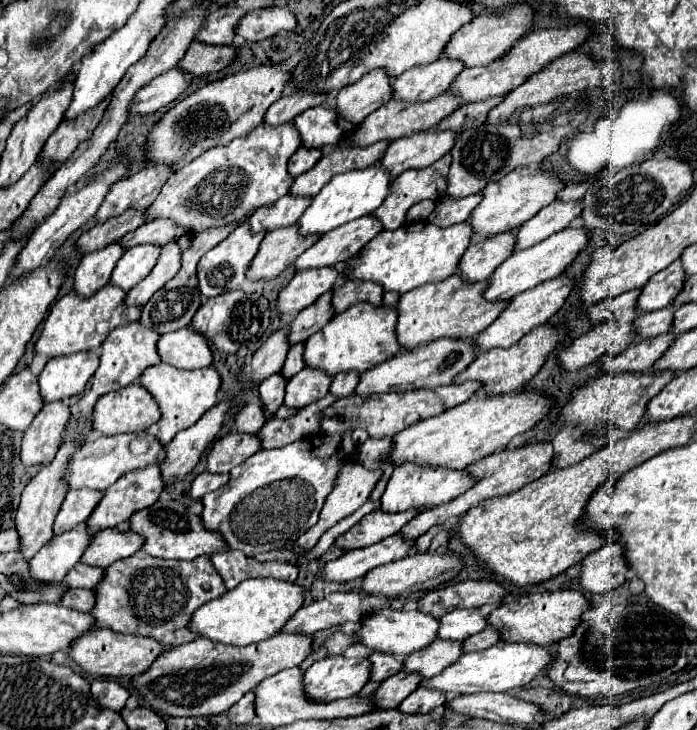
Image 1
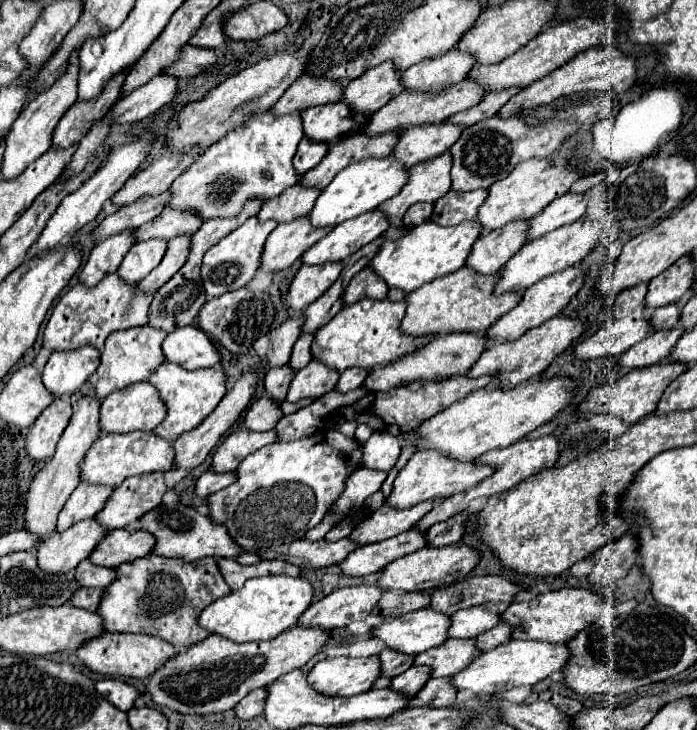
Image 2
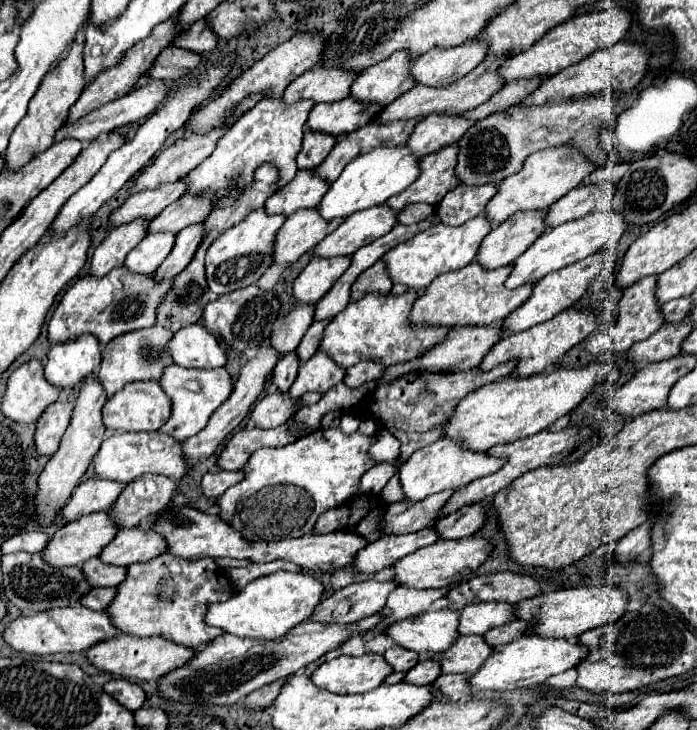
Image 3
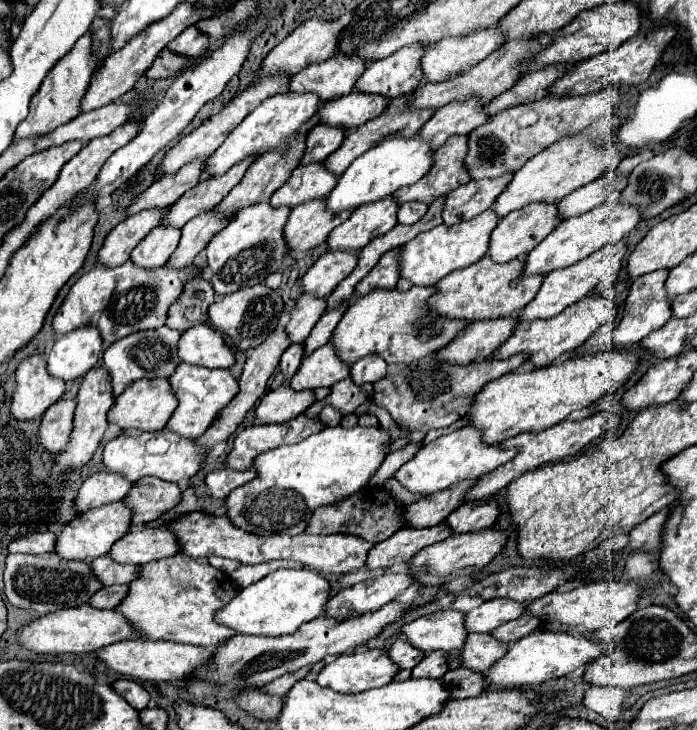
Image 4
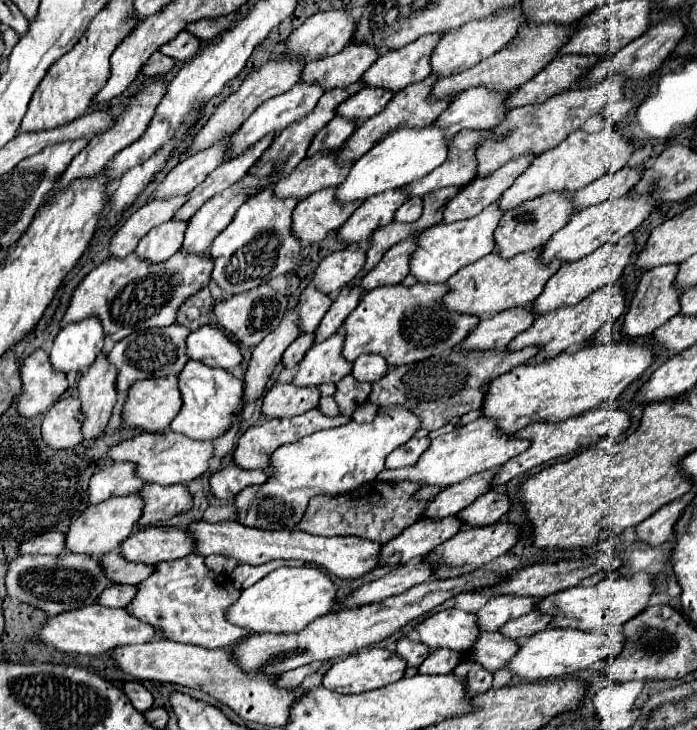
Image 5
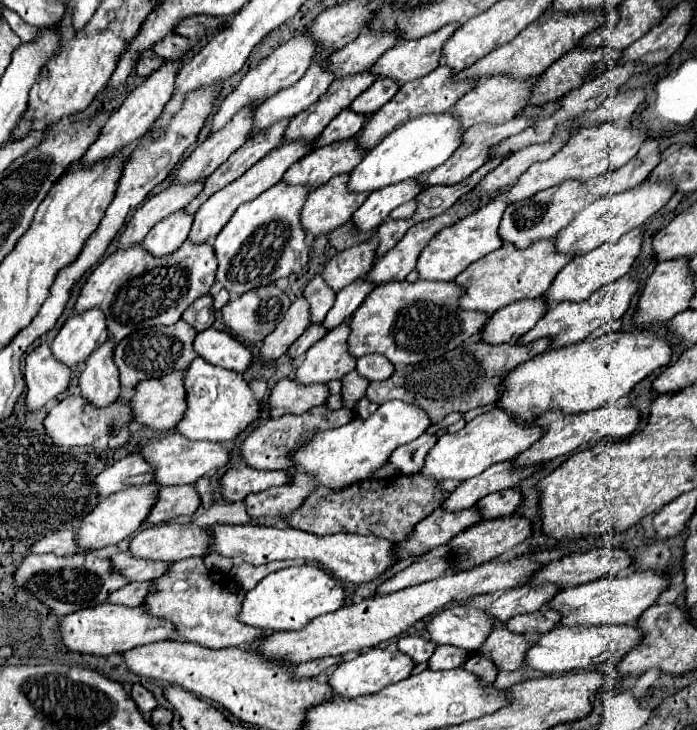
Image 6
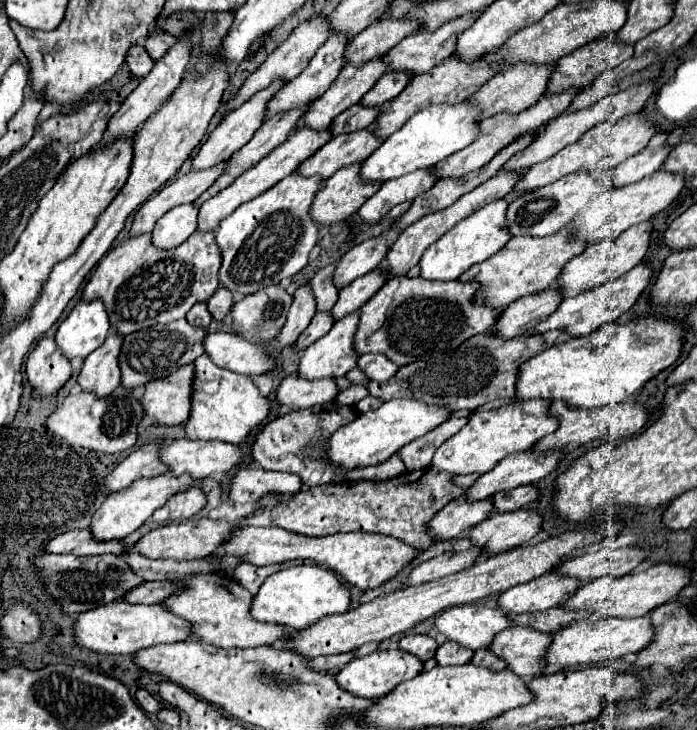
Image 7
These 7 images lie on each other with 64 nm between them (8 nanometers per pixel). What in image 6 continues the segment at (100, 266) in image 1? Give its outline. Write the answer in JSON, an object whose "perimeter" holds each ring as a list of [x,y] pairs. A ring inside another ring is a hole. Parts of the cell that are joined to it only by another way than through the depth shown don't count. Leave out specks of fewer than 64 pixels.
{"perimeter":[[[196,182],[196,184],[188,184],[188,186],[172,184],[172,186],[164,188],[160,194],[148,198],[144,202],[144,206],[140,206],[132,214],[128,226],[124,228],[124,232],[118,238],[118,248],[126,250],[126,248],[132,248],[134,244],[140,244],[142,238],[150,232],[150,228],[154,224],[158,224],[160,220],[168,218],[170,214],[182,210],[192,198],[196,198],[202,184],[204,182]]]}

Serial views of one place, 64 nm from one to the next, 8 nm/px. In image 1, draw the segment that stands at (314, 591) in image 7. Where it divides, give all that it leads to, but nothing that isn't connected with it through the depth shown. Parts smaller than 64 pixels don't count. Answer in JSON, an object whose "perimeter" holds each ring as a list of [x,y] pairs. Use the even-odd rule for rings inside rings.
{"perimeter":[[[248,578],[220,598],[202,604],[188,622],[188,630],[218,644],[248,646],[274,636],[284,622],[302,606],[302,588],[272,578]]]}

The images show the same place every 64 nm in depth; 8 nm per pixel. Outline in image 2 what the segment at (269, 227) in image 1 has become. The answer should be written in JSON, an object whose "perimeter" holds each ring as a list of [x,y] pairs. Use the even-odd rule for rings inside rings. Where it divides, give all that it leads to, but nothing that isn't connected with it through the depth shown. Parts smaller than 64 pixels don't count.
{"perimeter":[[[294,184],[292,188],[288,188],[288,192],[284,192],[284,196],[276,196],[276,200],[268,200],[268,204],[262,204],[256,218],[260,222],[292,222],[312,210],[312,204],[316,202],[318,194],[320,192],[312,192],[312,188],[300,188],[300,184]]]}

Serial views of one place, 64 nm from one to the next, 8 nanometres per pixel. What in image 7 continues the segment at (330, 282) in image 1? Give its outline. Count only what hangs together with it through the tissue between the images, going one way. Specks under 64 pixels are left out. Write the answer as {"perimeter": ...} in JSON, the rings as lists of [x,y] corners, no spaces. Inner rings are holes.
{"perimeter":[[[384,236],[378,238],[370,238],[362,244],[352,246],[338,262],[332,274],[332,282],[334,286],[340,290],[344,286],[348,286],[350,282],[354,282],[356,278],[372,272],[374,268],[378,268],[378,264],[384,260],[386,252],[390,248],[390,242]]]}

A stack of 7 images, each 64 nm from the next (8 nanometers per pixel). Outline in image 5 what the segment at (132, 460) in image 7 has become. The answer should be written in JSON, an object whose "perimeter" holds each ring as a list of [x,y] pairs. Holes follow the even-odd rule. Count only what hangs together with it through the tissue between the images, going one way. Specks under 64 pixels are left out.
{"perimeter":[[[112,464],[96,472],[86,490],[88,504],[100,504],[112,496],[128,496],[138,492],[144,486],[144,480],[132,476],[132,464]]]}

